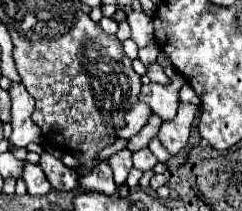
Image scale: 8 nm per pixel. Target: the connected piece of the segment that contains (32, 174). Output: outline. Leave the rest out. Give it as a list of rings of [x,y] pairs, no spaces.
[[[26,163],[24,165],[24,181],[28,185],[28,193],[30,195],[46,195],[52,187],[44,175],[44,171],[40,169],[40,165],[30,165]]]

